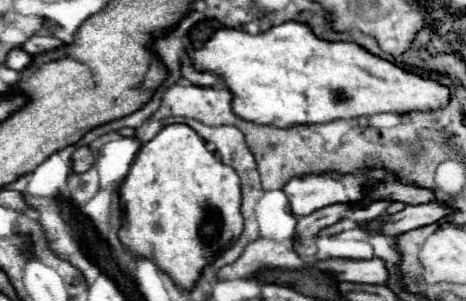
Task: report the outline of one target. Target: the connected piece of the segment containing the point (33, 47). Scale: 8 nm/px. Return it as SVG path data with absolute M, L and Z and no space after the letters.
M35 34L31 36L25 44L23 44L23 50L27 50L29 54L37 56L37 54L43 54L43 52L51 52L51 50L57 50L65 46L65 42L61 42L59 38L55 36L43 36L43 34Z

